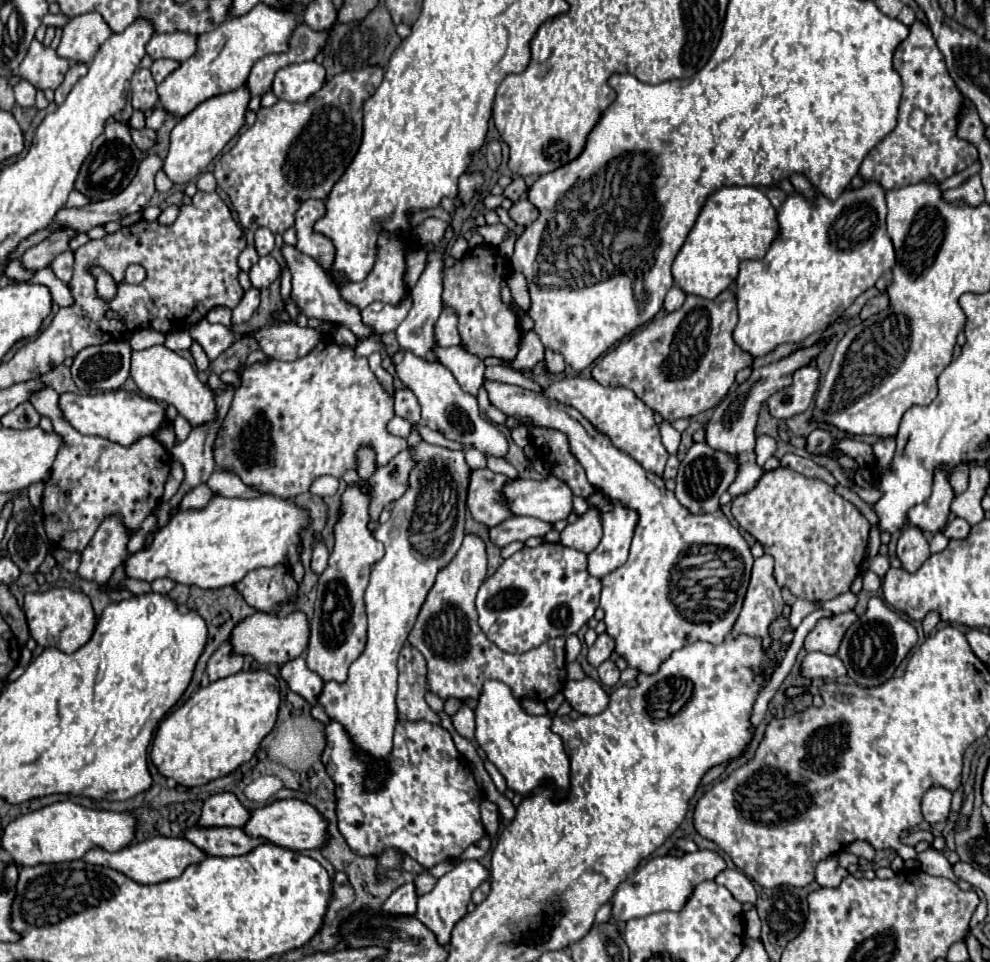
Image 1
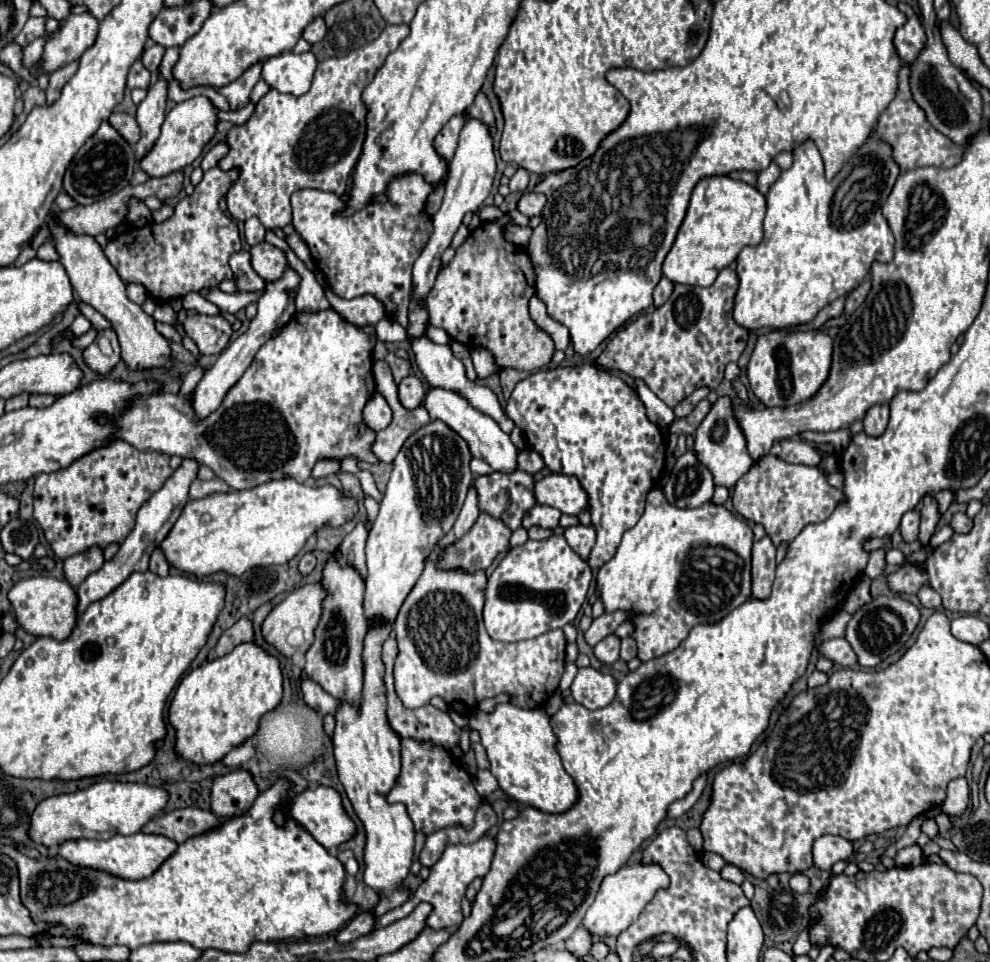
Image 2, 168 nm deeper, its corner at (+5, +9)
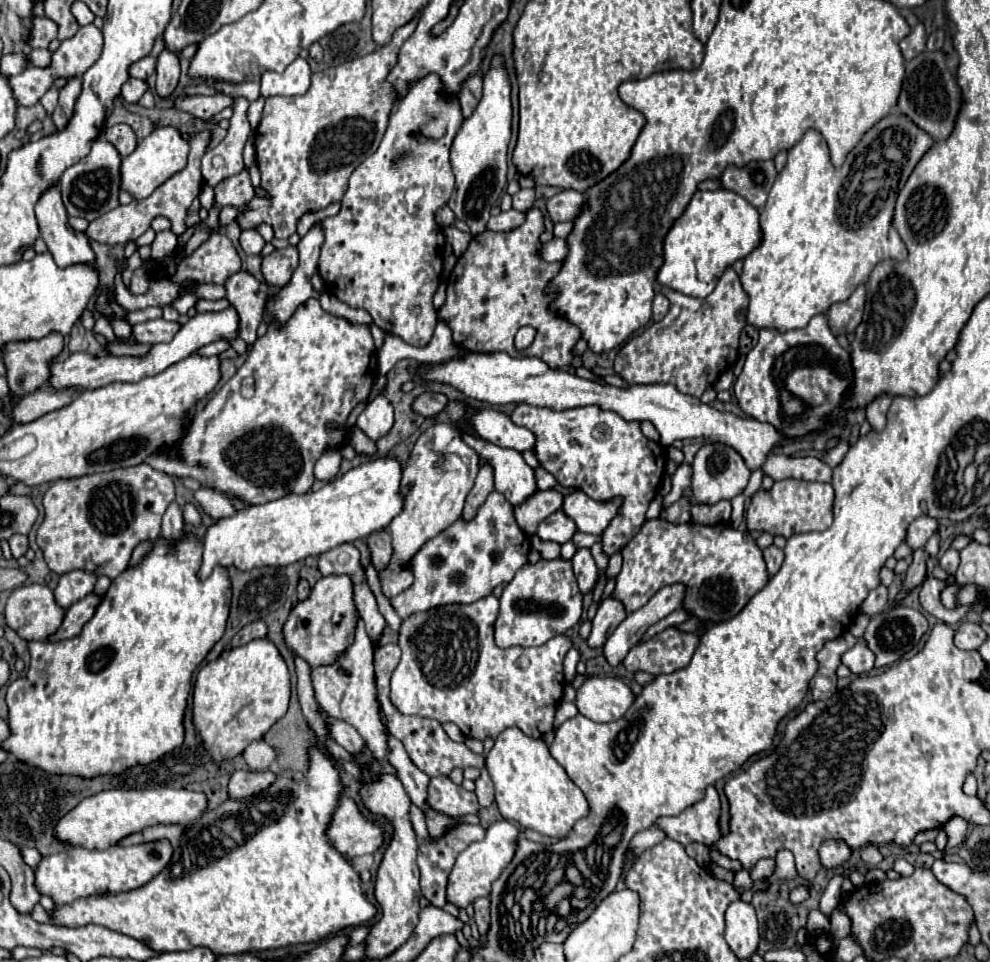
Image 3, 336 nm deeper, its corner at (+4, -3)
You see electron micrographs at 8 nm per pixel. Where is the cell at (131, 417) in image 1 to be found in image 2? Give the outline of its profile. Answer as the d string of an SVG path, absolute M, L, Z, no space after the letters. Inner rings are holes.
M327 308L327 310L321 310L321 312L297 312L281 328L281 332L275 338L267 340L263 344L263 348L259 348L259 352L255 354L251 366L245 370L245 374L239 378L239 382L229 388L229 392L225 394L221 406L215 412L211 412L207 418L197 418L195 416L195 410L193 410L193 404L191 404L191 394L185 394L185 396L183 394L159 394L159 396L151 396L151 400L147 400L147 404L135 404L135 408L131 408L131 412L123 412L123 416L117 416L115 424L119 424L119 438L133 444L141 452L163 452L167 456L197 460L199 466L209 466L217 474L217 478L223 478L229 484L229 488L233 488L233 490L249 490L249 488L255 488L255 486L259 486L263 482L281 480L281 478L287 478L287 476L293 478L293 480L305 482L305 480L309 480L315 462L321 460L321 458L343 460L345 456L357 456L363 462L375 464L375 462L379 462L377 456L371 452L375 432L369 430L363 424L363 416L361 416L363 404L367 404L367 400L375 392L375 380L373 380L373 372L371 372L375 342L377 342L377 338L375 338L375 332L373 332L371 324L367 324L367 326L351 324L345 318L341 318L333 308Z

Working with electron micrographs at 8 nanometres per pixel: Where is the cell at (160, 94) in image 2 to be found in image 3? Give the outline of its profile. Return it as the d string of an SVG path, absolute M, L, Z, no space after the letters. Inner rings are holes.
M162 50L156 64L156 94L160 98L168 98L176 90L178 78L180 78L178 56L174 52Z

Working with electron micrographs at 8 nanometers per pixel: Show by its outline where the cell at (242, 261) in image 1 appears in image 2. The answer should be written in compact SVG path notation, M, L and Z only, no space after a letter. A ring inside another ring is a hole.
M241 250L237 254L231 256L229 264L231 264L231 270L233 270L233 280L237 284L237 290L239 292L259 292L265 288L265 280L253 270L251 266L251 256L249 252Z

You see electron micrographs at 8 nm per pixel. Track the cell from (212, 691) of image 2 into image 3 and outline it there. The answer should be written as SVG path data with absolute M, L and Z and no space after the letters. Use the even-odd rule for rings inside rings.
M260 638L226 650L216 662L200 668L192 692L192 724L212 760L224 762L242 754L250 742L260 740L286 714L288 702L290 676L286 662L268 638Z

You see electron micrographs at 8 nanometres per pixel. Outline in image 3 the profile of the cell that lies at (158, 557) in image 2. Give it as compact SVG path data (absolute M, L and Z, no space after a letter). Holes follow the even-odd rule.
M172 502L162 518L162 534L164 540L176 542L182 536L182 528L184 528L184 520L182 520L182 510L176 502Z

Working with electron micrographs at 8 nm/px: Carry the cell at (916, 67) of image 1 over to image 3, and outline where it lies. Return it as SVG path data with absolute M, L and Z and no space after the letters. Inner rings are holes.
M918 22L912 32L900 42L900 50L904 60L912 60L916 54L920 54L926 48L926 32L924 32L924 24Z

